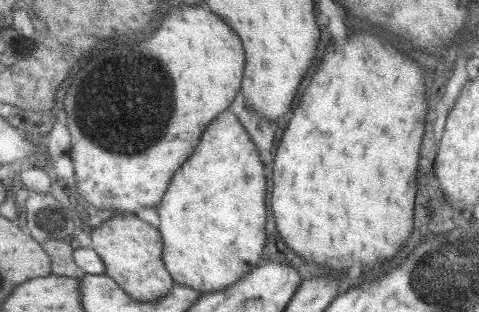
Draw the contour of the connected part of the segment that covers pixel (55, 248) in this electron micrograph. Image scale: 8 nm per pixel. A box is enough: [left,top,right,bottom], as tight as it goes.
[44,239,86,278]

